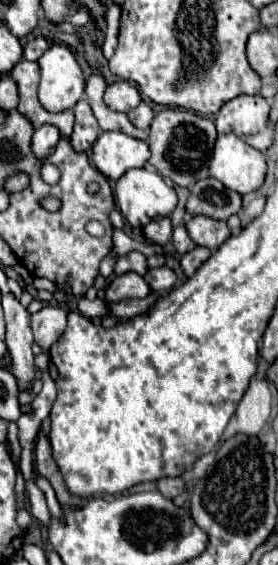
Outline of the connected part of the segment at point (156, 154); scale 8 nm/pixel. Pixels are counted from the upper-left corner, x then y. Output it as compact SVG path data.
M163 109L155 115L149 127L151 157L147 163L153 165L165 181L179 187L193 187L199 179L209 175L209 159L213 155L215 137L217 131L211 119L185 109Z

